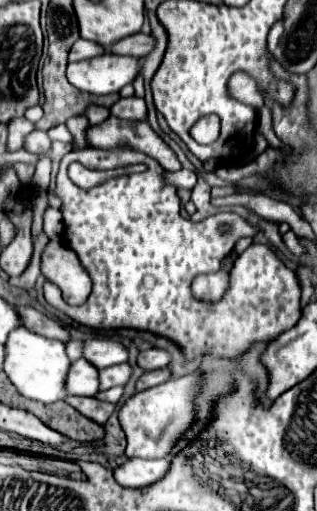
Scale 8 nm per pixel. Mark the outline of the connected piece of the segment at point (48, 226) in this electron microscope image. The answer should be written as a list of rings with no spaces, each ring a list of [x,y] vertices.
[[[46,209],[46,213],[44,213],[44,233],[50,239],[60,239],[62,223],[58,223],[58,211],[56,209]]]

